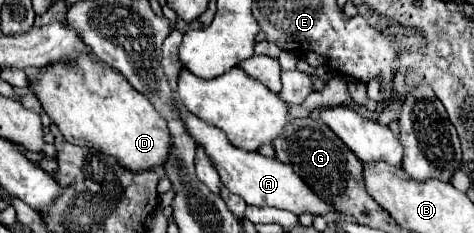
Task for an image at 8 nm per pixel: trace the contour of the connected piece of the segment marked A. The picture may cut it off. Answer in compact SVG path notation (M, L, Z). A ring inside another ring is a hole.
M173 98L173 108L179 112L179 118L183 120L189 136L195 140L197 146L203 146L207 158L213 162L215 170L221 176L221 182L225 184L225 188L237 196L241 196L247 204L253 206L275 206L275 208L283 208L289 210L293 214L301 214L301 212L311 212L311 214L325 214L331 212L333 208L327 206L323 200L319 200L319 196L311 194L311 188L291 170L291 166L281 164L279 160L271 160L265 158L261 154L251 154L245 150L235 148L227 136L223 134L223 130L219 130L213 124L207 124L205 120L201 120L199 116L191 114L183 104L179 104L179 100Z

